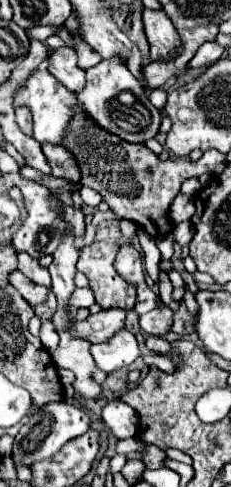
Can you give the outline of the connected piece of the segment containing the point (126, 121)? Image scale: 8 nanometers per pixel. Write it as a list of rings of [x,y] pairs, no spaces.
[[[117,56],[109,60],[101,60],[97,66],[85,70],[85,78],[87,78],[87,84],[77,94],[77,98],[83,104],[85,112],[101,128],[117,134],[121,140],[135,142],[135,144],[155,138],[155,134],[159,132],[159,124],[161,124],[161,112],[149,102],[149,92],[129,72],[125,60]]]

